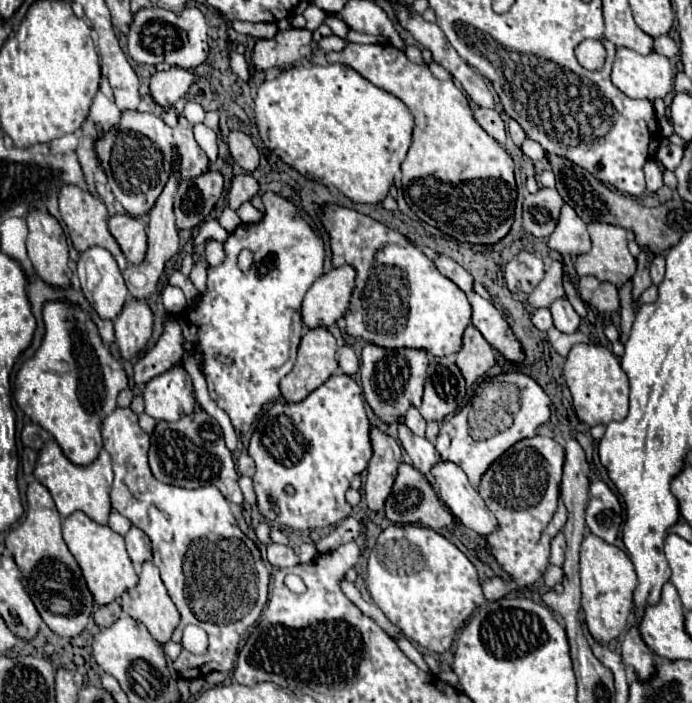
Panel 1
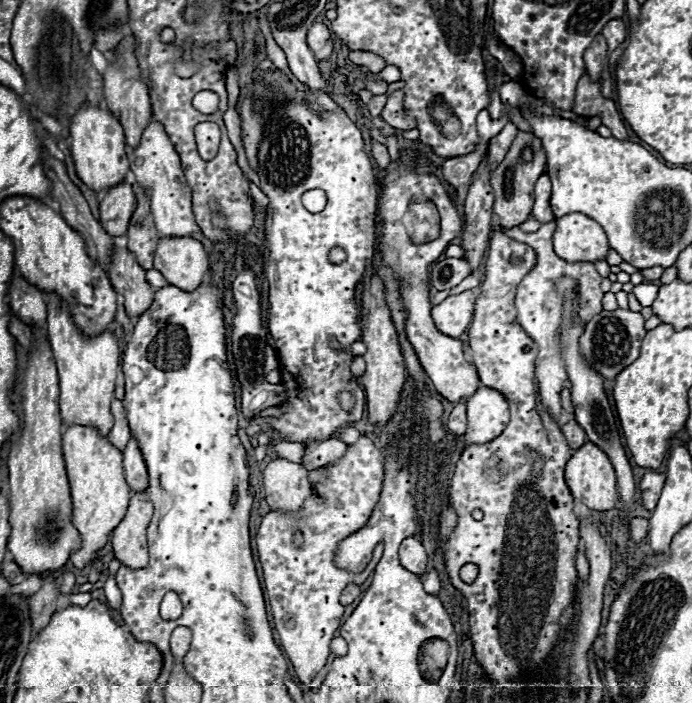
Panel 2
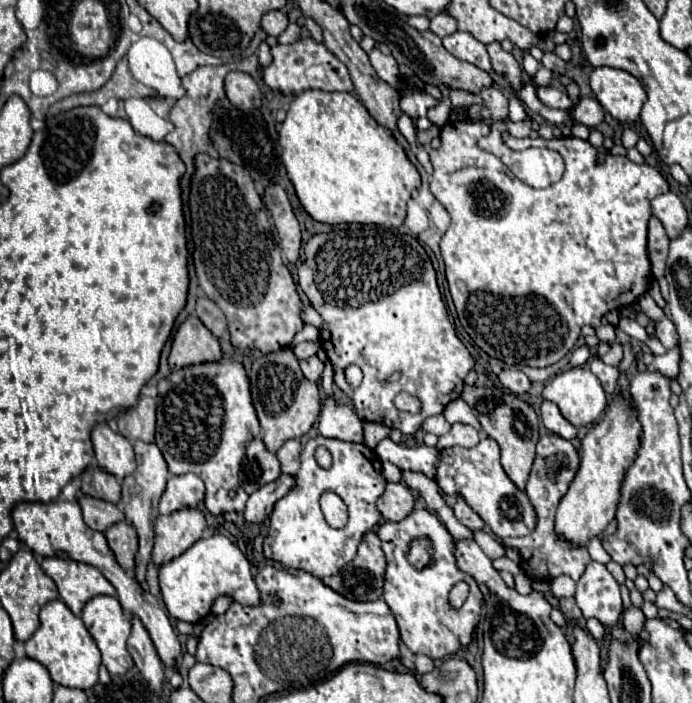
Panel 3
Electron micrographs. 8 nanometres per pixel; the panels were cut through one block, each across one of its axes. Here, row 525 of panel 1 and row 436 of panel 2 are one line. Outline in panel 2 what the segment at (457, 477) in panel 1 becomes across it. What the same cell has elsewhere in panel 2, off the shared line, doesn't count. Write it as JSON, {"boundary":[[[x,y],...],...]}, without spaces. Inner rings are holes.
{"boundary":[[[480,386],[466,402],[464,444],[486,444],[494,440],[510,420],[508,402],[498,390]]]}

